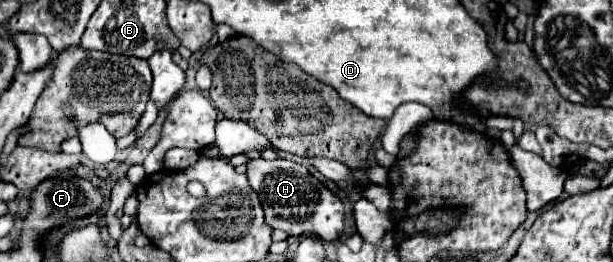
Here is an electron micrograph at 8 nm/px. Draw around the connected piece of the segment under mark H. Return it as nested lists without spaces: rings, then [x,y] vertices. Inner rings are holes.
[[[258,157],[248,161],[246,175],[252,189],[258,193],[258,199],[262,201],[266,223],[272,229],[282,229],[292,237],[312,233],[322,241],[332,241],[332,243],[344,241],[344,229],[346,229],[344,203],[334,191],[330,191],[322,181],[318,181],[308,171],[308,167],[294,163],[290,159],[266,161]]]

